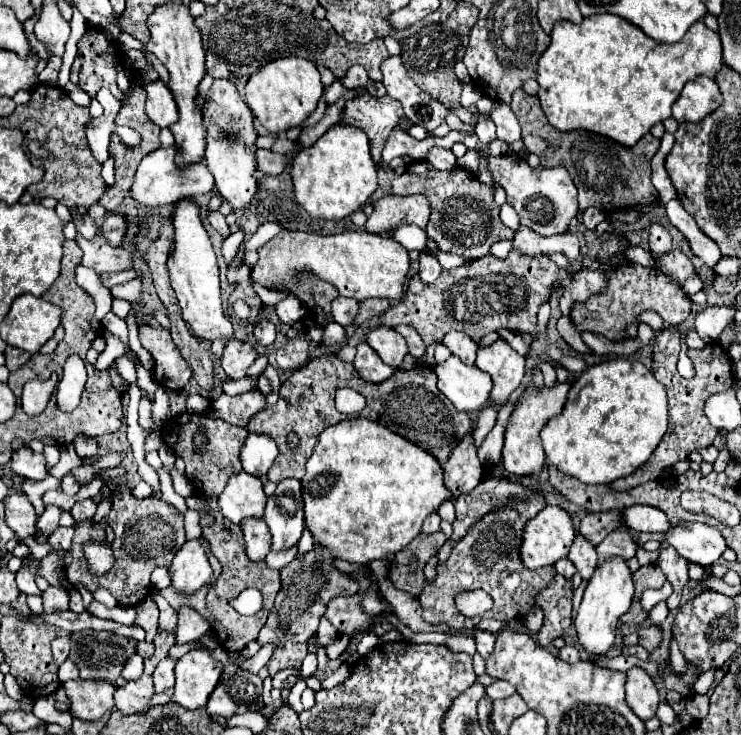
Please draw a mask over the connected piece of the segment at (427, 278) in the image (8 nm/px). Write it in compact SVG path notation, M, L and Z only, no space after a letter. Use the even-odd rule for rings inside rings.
M421 252L421 258L419 258L419 278L423 280L423 284L433 284L439 278L439 274L441 274L439 262L433 256Z

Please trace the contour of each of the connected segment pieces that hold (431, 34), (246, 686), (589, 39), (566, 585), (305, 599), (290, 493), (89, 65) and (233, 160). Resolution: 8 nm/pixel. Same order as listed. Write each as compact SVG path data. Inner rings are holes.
M457 2L457 8L453 14L447 18L447 22L435 22L429 26L423 26L417 34L411 38L401 40L401 60L415 80L415 84L425 90L431 98L447 106L449 110L459 108L459 96L461 96L461 82L455 78L455 64L463 58L467 40L469 40L469 30L477 22L477 8L473 8L467 2Z
M217 648L209 652L213 654L215 660L225 664L225 668L223 668L219 686L211 692L211 698L207 702L207 712L227 718L227 716L243 714L249 710L259 710L263 706L261 678L257 674L239 670L233 664L229 664L227 650Z
M597 14L583 18L581 24L571 24L567 20L555 22L551 30L551 44L545 54L541 54L537 64L537 98L543 106L547 122L559 132L587 130L601 136L607 136L623 146L635 146L657 122L663 122L671 116L671 106L681 94L685 82L703 74L715 78L723 66L719 34L709 30L703 20L695 22L687 34L675 44L655 42L645 36L643 30L615 14Z
M559 574L541 590L539 596L535 596L535 604L545 614L543 626L537 632L541 646L549 646L571 626L571 598L573 584L569 578Z
M315 542L313 550L307 554L299 554L291 564L281 568L281 590L275 598L275 608L271 610L267 624L261 628L257 642L277 642L277 650L273 652L267 668L269 674L277 674L283 668L299 668L301 660L307 656L307 640L317 632L319 620L325 614L327 602L335 596L353 596L359 592L357 580L349 574L339 572L333 566L335 556L321 544Z
M289 478L277 484L275 494L267 498L263 520L271 530L273 550L285 550L299 542L305 526L299 480Z
M89 28L79 42L79 58L83 62L79 74L79 86L95 98L99 88L109 88L111 94L123 102L123 92L117 88L115 82L115 58L117 48L115 44L107 42L103 32Z
M215 80L209 96L205 96L203 106L203 122L207 128L207 148L205 148L205 162L209 172L215 178L215 188L231 202L235 210L247 210L253 194L257 192L257 180L255 180L255 126L253 126L253 114L249 106L241 100L237 86L231 80Z

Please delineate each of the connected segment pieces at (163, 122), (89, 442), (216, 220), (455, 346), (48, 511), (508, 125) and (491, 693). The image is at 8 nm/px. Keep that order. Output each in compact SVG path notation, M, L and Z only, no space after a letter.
M161 80L147 82L145 92L147 92L145 112L159 128L167 128L173 122L177 122L179 116L177 116L177 106L175 106L173 94Z
M77 434L75 440L73 440L73 446L75 446L77 456L81 456L81 458L91 458L91 456L97 454L97 442L95 442L95 438L89 438L85 434Z
M213 212L213 214L209 214L209 224L223 236L223 238L227 238L229 234L231 234L231 230L229 230L229 226L227 226L227 222L225 222L225 218L219 214L219 212Z
M447 332L445 338L441 340L443 346L451 350L457 358L461 358L463 364L475 364L475 354L477 354L477 344L463 332Z
M47 506L41 518L37 520L37 530L49 538L59 528L59 516L61 516L61 510L57 506Z
M495 104L493 112L491 112L491 118L497 126L497 138L511 144L515 140L521 138L521 128L519 128L519 122L515 118L515 114L511 112L511 108L507 104Z
M497 680L497 682L489 684L489 686L485 686L485 694L487 694L491 700L499 700L499 698L509 698L509 696L513 696L513 694L515 694L515 688L513 688L509 682L505 682L505 680Z

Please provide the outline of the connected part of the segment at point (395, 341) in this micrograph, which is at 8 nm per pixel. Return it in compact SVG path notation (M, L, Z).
M387 326L371 328L365 334L365 342L379 354L379 358L385 364L389 364L393 368L399 368L403 358L407 356L405 340L399 338L399 334L393 328L387 328Z

